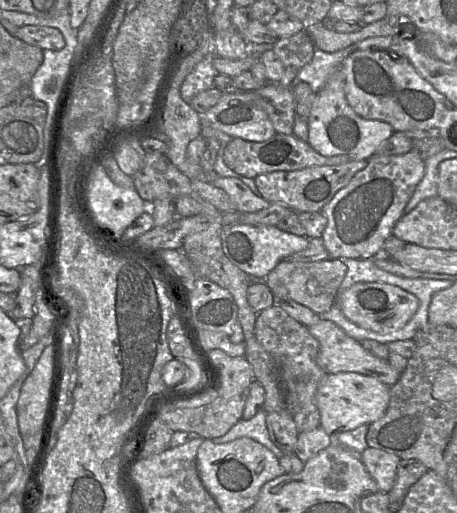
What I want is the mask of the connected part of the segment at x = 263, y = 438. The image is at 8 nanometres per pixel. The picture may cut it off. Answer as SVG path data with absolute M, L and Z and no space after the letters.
M262 409L249 420L240 419L226 434L211 440L216 444L223 444L240 437L248 437L265 446L279 459L284 453L269 437L266 414L266 411Z

